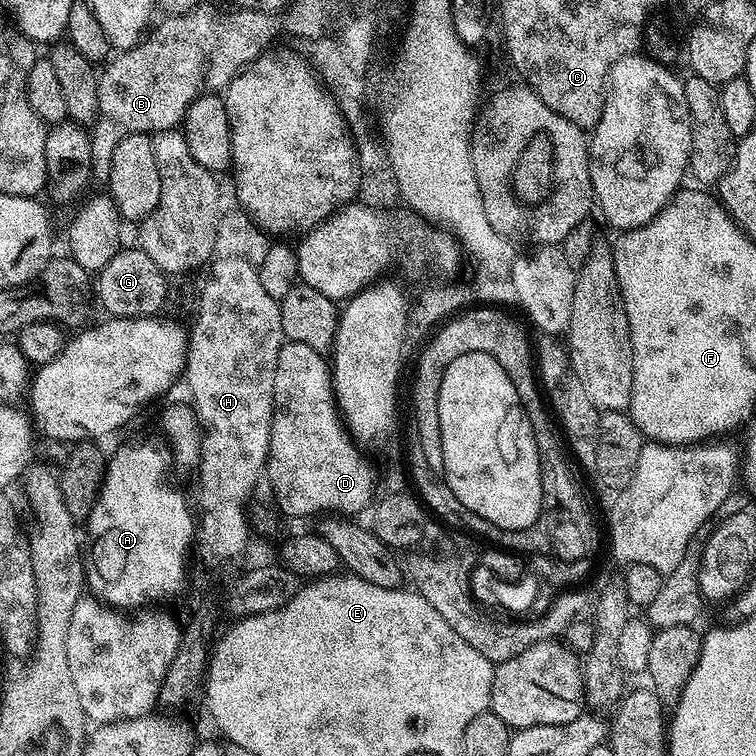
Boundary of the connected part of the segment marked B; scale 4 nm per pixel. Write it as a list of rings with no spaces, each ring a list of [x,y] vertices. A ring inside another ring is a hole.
[[[197,6],[190,12],[165,15],[163,17],[165,20],[156,29],[153,27],[139,44],[113,55],[103,65],[104,72],[102,68],[96,81],[98,115],[90,128],[91,179],[93,181],[108,181],[110,162],[122,138],[130,134],[142,134],[143,132],[155,134],[176,128],[183,121],[188,107],[199,96],[216,94],[227,89],[229,82],[239,72],[244,71],[261,54],[269,51],[268,36],[272,36],[272,20],[264,20],[264,12],[245,11],[232,12],[229,16],[216,16],[214,9]]]

